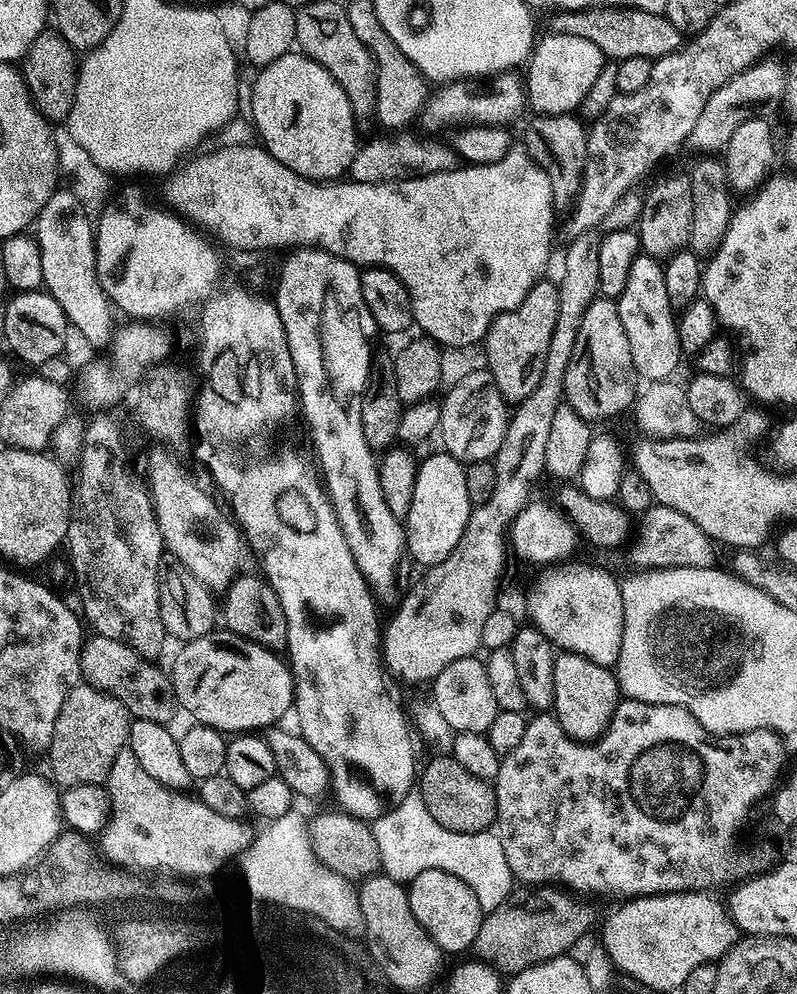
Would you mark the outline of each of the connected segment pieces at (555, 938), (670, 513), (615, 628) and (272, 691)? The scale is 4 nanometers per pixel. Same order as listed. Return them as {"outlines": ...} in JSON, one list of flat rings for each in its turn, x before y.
{"outlines":[[[556,886,521,887,513,891,504,904,485,915,471,951,475,959,501,974,515,974,571,953,571,948,591,930,596,920,596,912,587,902]],[[661,504,643,513,644,525,639,525,638,533,631,543,632,560,640,570,659,570,662,568,711,568,717,563,717,545,702,530,698,522,686,518,673,508]],[[564,562,559,566,548,566,536,576,528,592,528,616,531,627,536,628,561,653,581,655,598,666,611,669,618,662,622,650,622,626,624,625,624,599,620,593,621,581,615,580,604,568,592,564]],[[213,630,204,636,196,636,194,639,187,641,183,645,184,648,176,656,176,661,170,667,170,675,172,677,172,685,176,691,176,703,181,709,184,708,193,717,191,718,198,724,209,724,211,728,217,728,219,732,225,734,244,734,249,730,263,730,275,725,277,722,283,721,284,715,289,715,290,709,294,704,294,681,292,679,291,667,277,653,271,652,269,648,263,648,260,644,255,644,253,640,247,640,245,636,239,636,227,630]]]}

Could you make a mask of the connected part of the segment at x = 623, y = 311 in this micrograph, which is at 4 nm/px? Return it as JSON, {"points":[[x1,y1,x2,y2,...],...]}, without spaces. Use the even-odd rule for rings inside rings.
{"points":[[641,254,634,258,626,290,622,290,620,299,615,301,614,309,629,342,627,354,633,359,639,379,655,382,675,377,676,367,682,359,676,329,678,316,670,304,670,297,666,294,664,266,657,257],[648,340,652,340,652,344,648,344]]}

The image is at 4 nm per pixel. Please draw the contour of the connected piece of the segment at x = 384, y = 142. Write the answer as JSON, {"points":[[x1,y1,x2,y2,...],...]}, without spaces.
{"points":[[380,134,377,140,369,144,361,143,356,149,356,157,352,159,350,169,351,179,367,184,392,184,396,180,411,180,414,176,429,176,430,174,446,174,462,167,462,159,451,143,443,144,440,138,424,138,419,140,416,136,404,136,408,134]]}

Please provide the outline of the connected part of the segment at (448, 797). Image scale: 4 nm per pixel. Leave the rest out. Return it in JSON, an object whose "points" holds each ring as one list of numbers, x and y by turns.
{"points":[[452,755,436,756,418,772,418,792,441,828,450,832,489,831,496,823,496,790,489,781,478,778,460,765]]}

